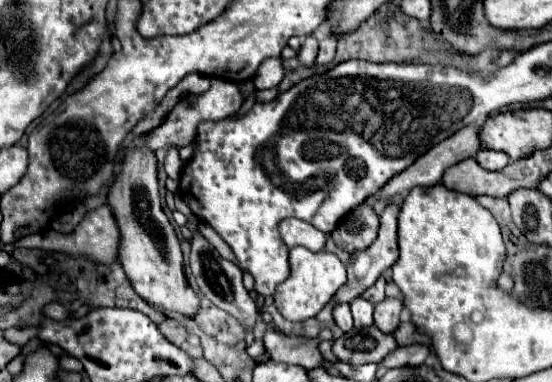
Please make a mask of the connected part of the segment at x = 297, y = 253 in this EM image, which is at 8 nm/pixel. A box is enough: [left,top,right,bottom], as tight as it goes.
[275,246,347,322]

